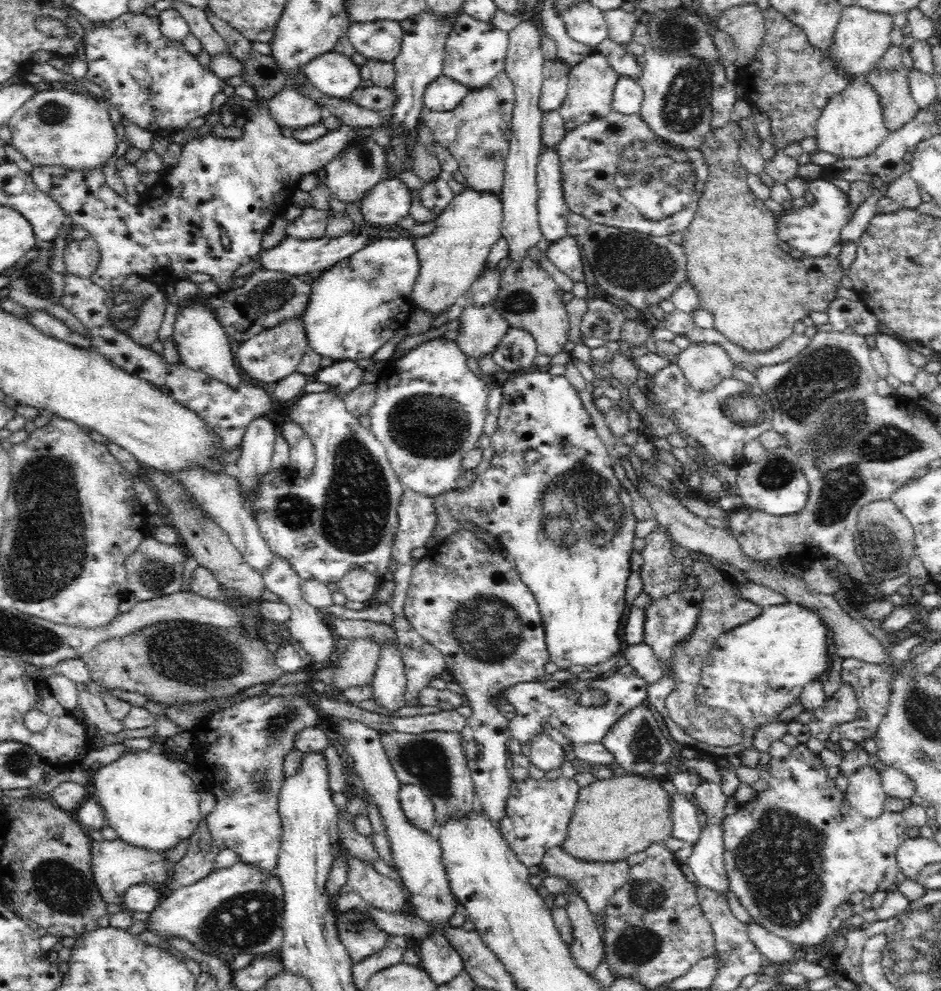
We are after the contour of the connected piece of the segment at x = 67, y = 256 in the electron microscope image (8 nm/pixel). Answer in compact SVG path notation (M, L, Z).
M90 236L82 240L74 240L66 245L63 260L68 275L91 279L94 270L100 264L98 243Z

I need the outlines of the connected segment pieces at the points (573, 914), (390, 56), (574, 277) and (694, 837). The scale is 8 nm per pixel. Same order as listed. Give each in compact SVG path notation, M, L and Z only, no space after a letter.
M579 894L572 895L570 903L565 907L573 928L569 951L580 970L594 974L603 957L604 943L598 933L595 916L589 911L586 902Z
M396 20L354 22L346 35L358 53L376 61L393 62L403 41L403 30Z
M566 235L559 241L550 243L545 254L550 262L559 268L573 283L585 280L582 271L582 250L577 237Z
M671 787L669 791L669 805L673 831L671 836L683 840L684 844L694 846L701 835L702 826L698 825L696 817L700 814L699 808L691 798L678 794Z

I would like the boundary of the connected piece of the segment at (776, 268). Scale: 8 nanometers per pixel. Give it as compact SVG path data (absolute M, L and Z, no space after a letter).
M736 121L727 122L724 126L720 128L711 128L710 132L704 137L704 142L700 145L699 150L702 152L703 158L709 169L709 176L707 182L702 184L705 188L702 197L699 200L699 208L697 209L697 214L692 220L690 226L686 228L683 232L683 247L686 251L687 256L687 276L692 287L696 290L697 296L699 298L699 308L703 308L710 312L713 316L713 328L718 332L721 332L729 342L733 342L738 346L741 346L744 350L748 352L766 352L774 346L778 346L780 342L784 342L788 336L792 336L795 332L792 331L794 324L798 320L804 318L805 316L810 316L811 312L826 312L831 300L838 297L837 290L841 287L842 278L845 276L845 271L840 265L840 257L826 255L822 257L809 257L803 255L800 259L793 258L789 253L785 252L778 244L780 244L780 239L778 239L778 219L776 214L769 210L762 199L758 198L747 184L747 171L742 166L739 160L739 151L742 138L742 128Z

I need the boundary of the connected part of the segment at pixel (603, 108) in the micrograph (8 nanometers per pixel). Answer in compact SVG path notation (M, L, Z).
M592 54L584 57L569 72L566 96L558 111L565 121L572 120L576 125L586 124L589 120L599 119L612 112L613 88L617 82L617 72L609 66L606 57Z

